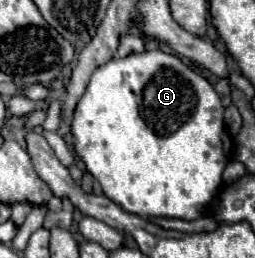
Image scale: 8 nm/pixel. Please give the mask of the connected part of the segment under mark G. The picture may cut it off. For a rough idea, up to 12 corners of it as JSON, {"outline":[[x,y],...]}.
{"outline":[[161,50],[109,60],[75,152],[137,216],[195,220],[233,140]]}

